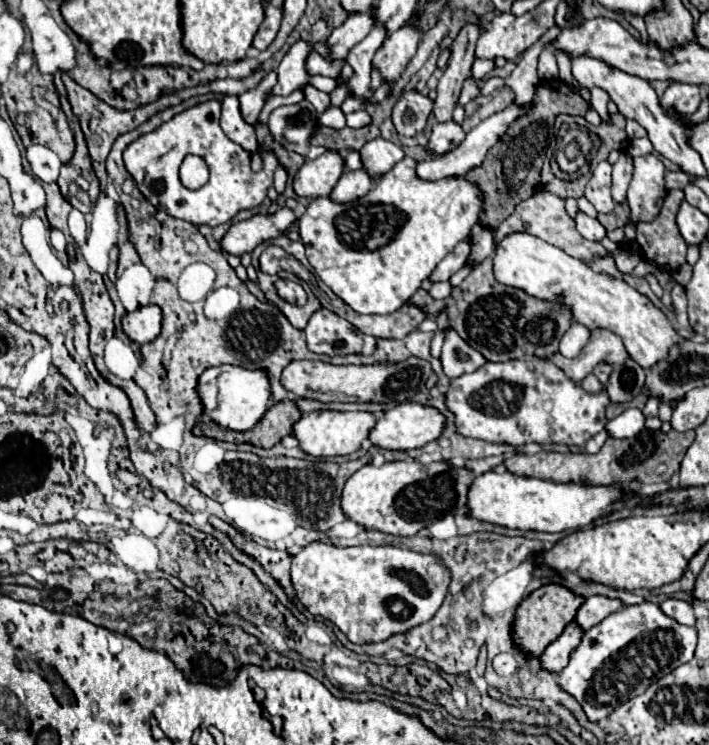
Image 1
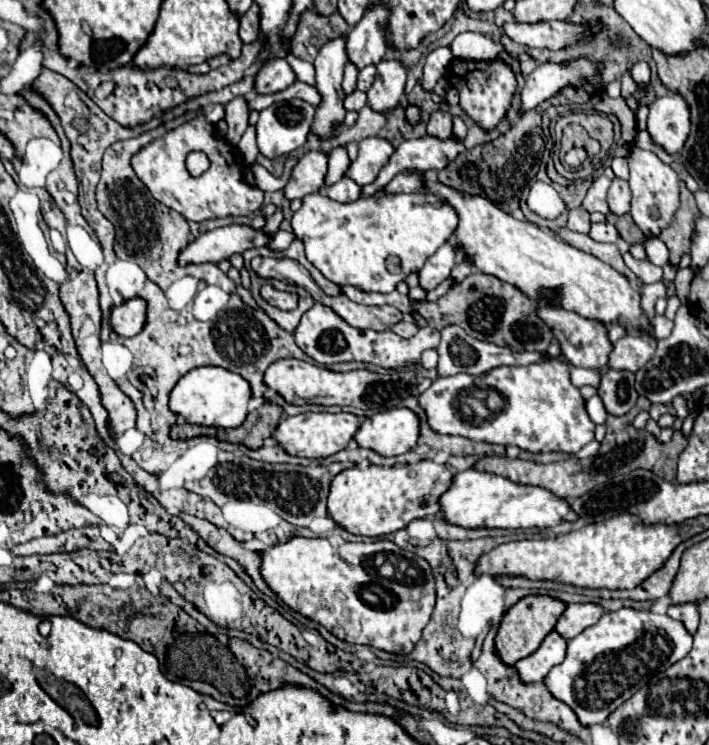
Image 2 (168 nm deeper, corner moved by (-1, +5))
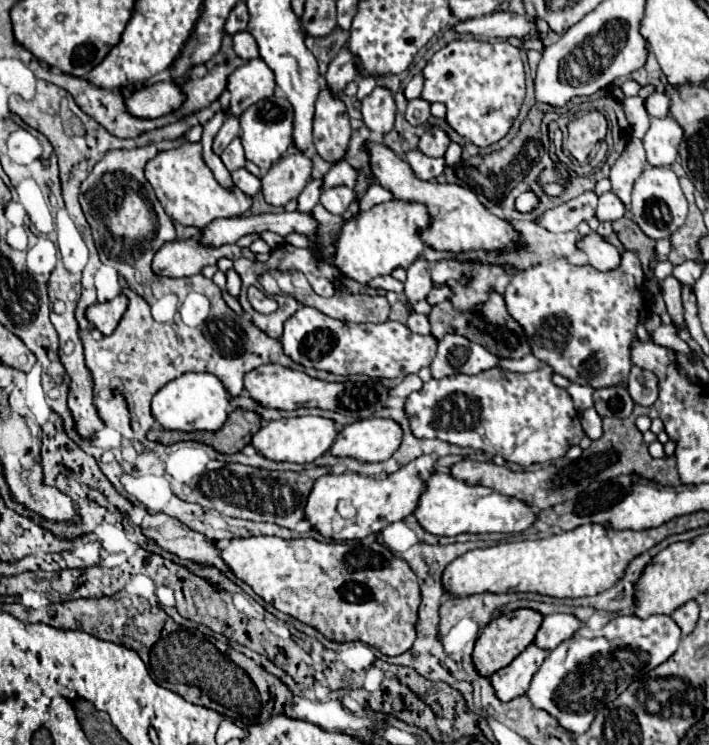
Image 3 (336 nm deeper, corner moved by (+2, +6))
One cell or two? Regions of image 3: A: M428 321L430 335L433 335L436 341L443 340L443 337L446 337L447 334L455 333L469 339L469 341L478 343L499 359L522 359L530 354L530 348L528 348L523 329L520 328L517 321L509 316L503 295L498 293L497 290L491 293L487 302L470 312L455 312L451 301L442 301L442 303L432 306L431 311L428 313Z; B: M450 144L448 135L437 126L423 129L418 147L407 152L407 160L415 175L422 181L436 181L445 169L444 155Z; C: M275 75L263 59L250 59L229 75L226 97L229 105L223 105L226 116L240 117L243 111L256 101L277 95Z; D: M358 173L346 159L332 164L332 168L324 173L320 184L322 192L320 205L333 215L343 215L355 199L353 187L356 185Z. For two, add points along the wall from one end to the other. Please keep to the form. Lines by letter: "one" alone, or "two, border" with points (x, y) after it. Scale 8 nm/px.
A: one
B: two, border (416, 149), (429, 156), (443, 158)
C: one
D: two, border (352, 187), (349, 185), (338, 185), (322, 190)

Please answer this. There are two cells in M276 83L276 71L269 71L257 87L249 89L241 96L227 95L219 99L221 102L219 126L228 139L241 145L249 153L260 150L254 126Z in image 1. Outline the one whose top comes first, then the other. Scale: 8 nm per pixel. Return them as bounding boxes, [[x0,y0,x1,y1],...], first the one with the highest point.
[[238,71,276,126],[219,96,260,153]]

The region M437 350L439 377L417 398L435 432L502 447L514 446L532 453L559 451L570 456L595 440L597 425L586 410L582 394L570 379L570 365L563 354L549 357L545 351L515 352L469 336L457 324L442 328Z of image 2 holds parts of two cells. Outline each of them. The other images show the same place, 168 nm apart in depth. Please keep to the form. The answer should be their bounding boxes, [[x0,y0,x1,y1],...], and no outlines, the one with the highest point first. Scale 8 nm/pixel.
[[437,324,569,377],[417,360,595,456]]

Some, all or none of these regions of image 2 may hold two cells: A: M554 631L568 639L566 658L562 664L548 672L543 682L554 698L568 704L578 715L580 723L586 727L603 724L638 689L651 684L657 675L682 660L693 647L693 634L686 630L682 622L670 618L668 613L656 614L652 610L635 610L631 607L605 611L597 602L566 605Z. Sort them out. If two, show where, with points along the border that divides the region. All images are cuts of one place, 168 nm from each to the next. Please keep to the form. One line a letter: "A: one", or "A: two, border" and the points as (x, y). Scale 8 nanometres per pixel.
A: two, border (604, 610), (595, 623), (589, 625), (568, 640)

